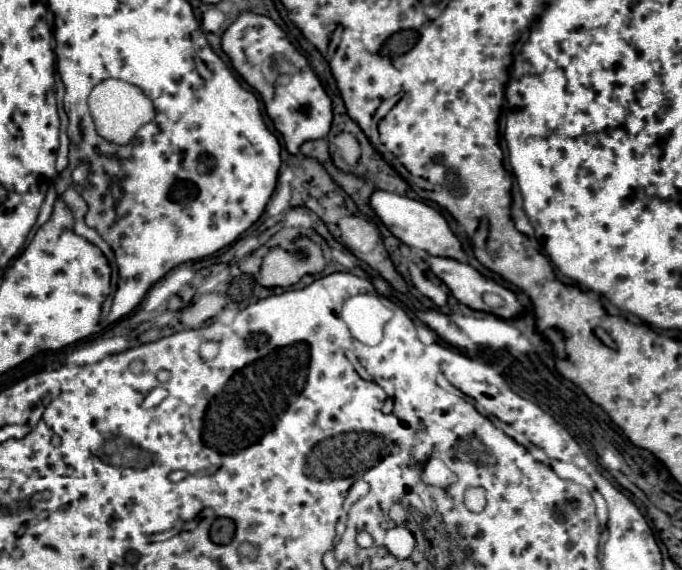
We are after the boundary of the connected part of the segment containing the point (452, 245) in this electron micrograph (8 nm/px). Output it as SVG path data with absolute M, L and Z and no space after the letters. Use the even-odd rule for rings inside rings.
M376 190L370 196L370 208L378 214L378 218L384 222L384 226L400 242L404 242L408 246L414 246L414 248L420 248L420 250L424 250L432 256L450 256L450 258L456 258L456 260L464 258L460 240L450 230L444 216L438 210L434 210L432 206L428 206L424 202L418 202L418 200L412 200L408 196L398 196L398 194L392 194L392 192L386 192L386 190Z

